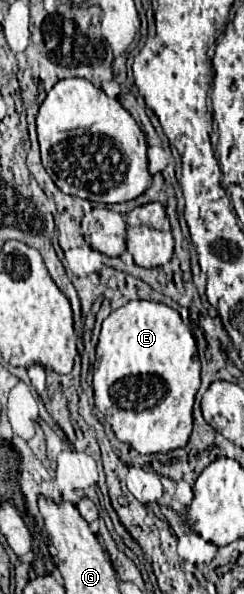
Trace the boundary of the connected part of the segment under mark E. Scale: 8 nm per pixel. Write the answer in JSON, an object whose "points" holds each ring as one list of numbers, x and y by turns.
{"points":[[133,300,113,310,105,320,97,342,97,360,93,364,95,406,111,424,121,442,131,444,139,454,169,452,185,446,193,428,193,400,201,384,199,356,191,330,181,322,177,310,147,300]]}

